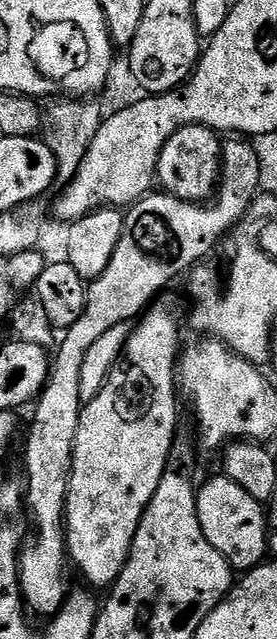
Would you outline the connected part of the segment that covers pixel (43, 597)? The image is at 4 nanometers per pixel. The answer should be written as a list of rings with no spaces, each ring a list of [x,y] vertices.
[[[237,140],[241,142],[228,142],[226,141],[223,146],[223,153],[221,156],[221,173],[223,175],[219,189],[216,191],[215,197],[208,204],[198,204],[196,202],[187,202],[180,196],[174,196],[169,192],[153,192],[148,196],[132,203],[128,207],[125,214],[125,227],[123,228],[123,236],[119,240],[119,244],[115,248],[115,252],[111,256],[111,264],[107,264],[107,268],[99,275],[98,278],[92,279],[88,283],[87,289],[89,295],[87,296],[87,308],[83,308],[83,316],[79,316],[79,320],[75,320],[75,324],[71,324],[71,328],[64,331],[63,337],[65,338],[61,342],[61,347],[58,348],[57,354],[55,350],[55,357],[52,359],[49,368],[49,378],[45,382],[45,389],[41,391],[40,398],[35,403],[35,409],[37,411],[33,414],[33,427],[29,430],[29,439],[25,442],[25,478],[23,477],[23,502],[27,507],[28,517],[31,519],[31,526],[37,531],[32,531],[31,537],[22,545],[21,553],[19,555],[19,569],[21,571],[21,597],[25,599],[26,607],[30,611],[33,610],[37,614],[46,614],[46,616],[52,616],[65,605],[67,601],[67,595],[65,595],[65,566],[67,567],[67,531],[65,529],[65,497],[69,495],[69,473],[73,467],[73,449],[75,448],[75,436],[79,432],[79,420],[81,419],[81,408],[83,405],[82,398],[80,396],[80,368],[83,366],[84,357],[87,356],[87,352],[90,351],[91,346],[95,344],[97,340],[108,329],[115,327],[116,325],[123,325],[132,323],[134,320],[140,319],[143,311],[158,297],[157,294],[165,285],[168,284],[172,278],[177,278],[186,273],[190,268],[195,267],[213,250],[213,245],[220,240],[221,237],[228,235],[238,223],[246,217],[249,208],[254,205],[254,199],[259,194],[259,187],[261,184],[261,165],[259,164],[259,156],[255,149],[254,143],[249,140]]]

